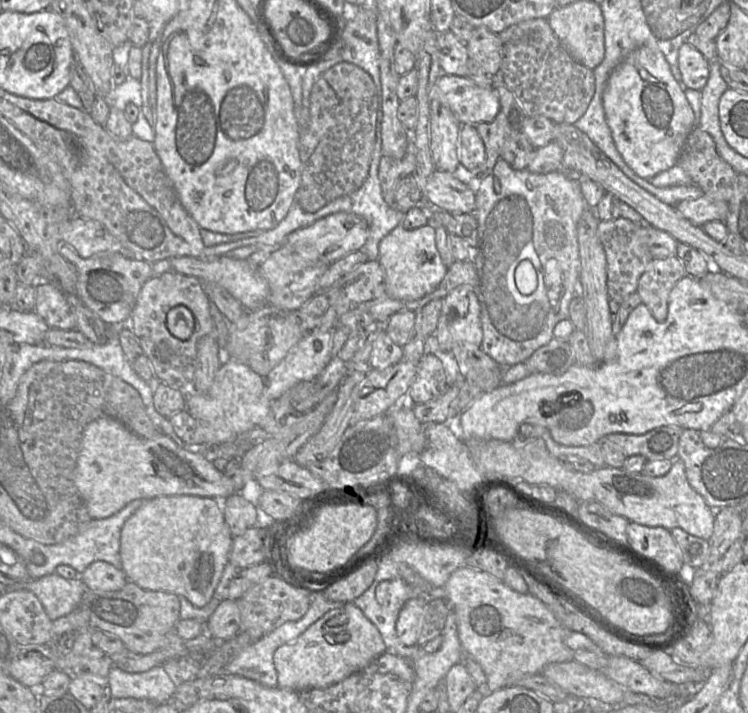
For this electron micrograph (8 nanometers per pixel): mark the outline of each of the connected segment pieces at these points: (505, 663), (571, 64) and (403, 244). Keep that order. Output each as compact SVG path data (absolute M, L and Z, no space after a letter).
M466 566L459 567L450 575L449 579L444 584L442 588L442 597L449 601L451 609L455 611L458 636L464 653L471 656L485 672L487 677L487 691L496 691L507 686L516 686L515 681L518 681L525 675L541 673L542 669L550 663L568 662L573 660L573 652L566 644L567 633L572 631L564 628L553 613L538 598L534 597L528 592L520 593L513 590L501 579L488 572L472 569Z
M547 18L519 22L497 35L501 66L499 73L491 76L513 93L527 117L544 116L554 124L574 124L584 115L596 91L593 70L571 58Z
M400 223L379 244L378 262L385 272L387 293L399 300L417 300L431 293L447 273L435 242L435 224L407 230Z

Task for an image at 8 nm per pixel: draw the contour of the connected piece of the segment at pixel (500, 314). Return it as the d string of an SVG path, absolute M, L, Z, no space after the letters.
M499 159L492 173L475 187L476 209L478 222L477 246L473 251L473 261L477 268L478 283L474 288L481 308L482 342L480 349L489 355L503 368L509 368L528 359L538 348L548 344L553 338L555 325L569 316L569 305L576 297L575 285L580 273L580 258L578 244L578 222L582 212L587 207L580 191L579 181L570 180L560 172L534 174L528 170L515 170L508 162Z

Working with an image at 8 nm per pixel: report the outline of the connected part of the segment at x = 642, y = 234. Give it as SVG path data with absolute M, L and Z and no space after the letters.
M625 218L600 222L597 233L606 255L608 296L619 303L636 293L639 278L652 260L674 257L679 244L663 231Z

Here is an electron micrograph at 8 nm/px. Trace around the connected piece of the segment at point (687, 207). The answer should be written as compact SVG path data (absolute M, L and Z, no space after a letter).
M708 196L683 201L674 207L694 225L701 227L712 221L724 222L729 211L727 202L712 199Z

